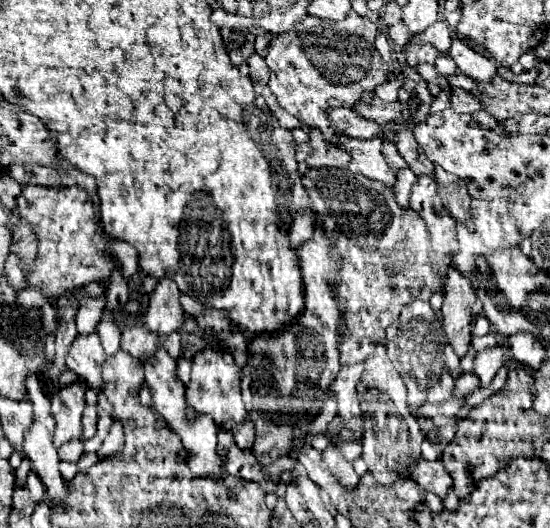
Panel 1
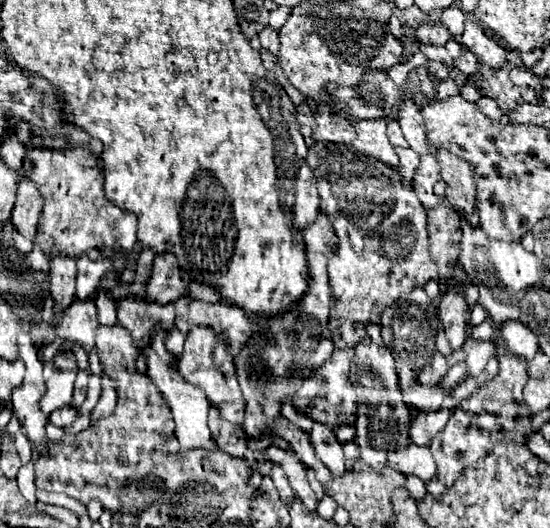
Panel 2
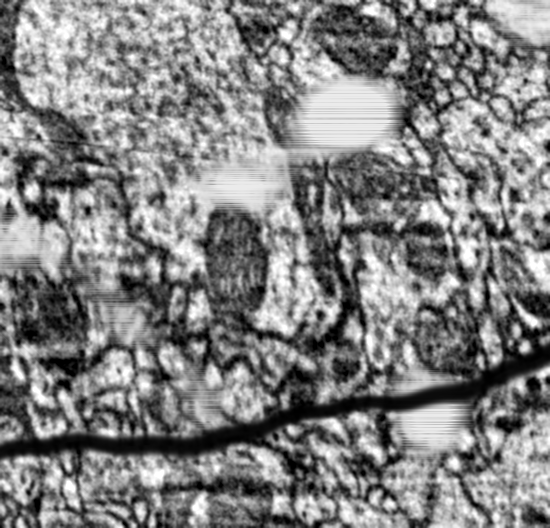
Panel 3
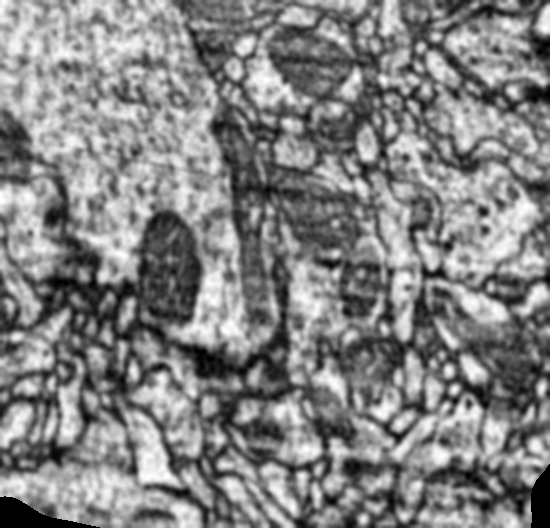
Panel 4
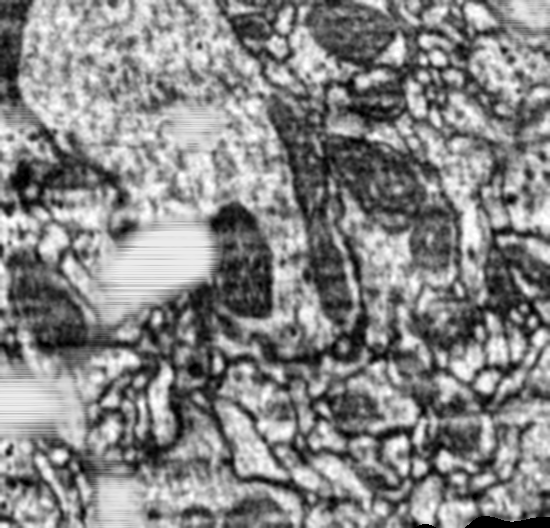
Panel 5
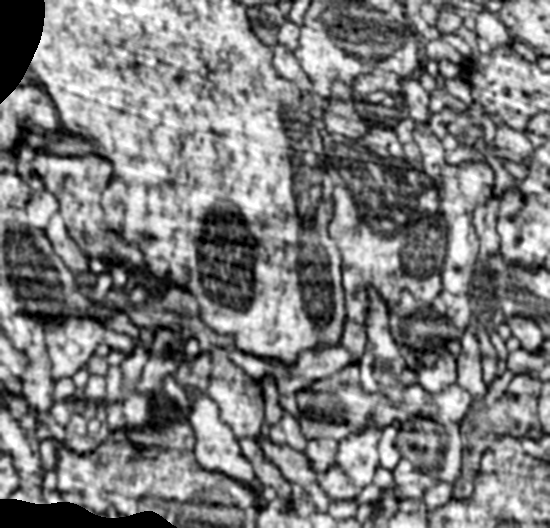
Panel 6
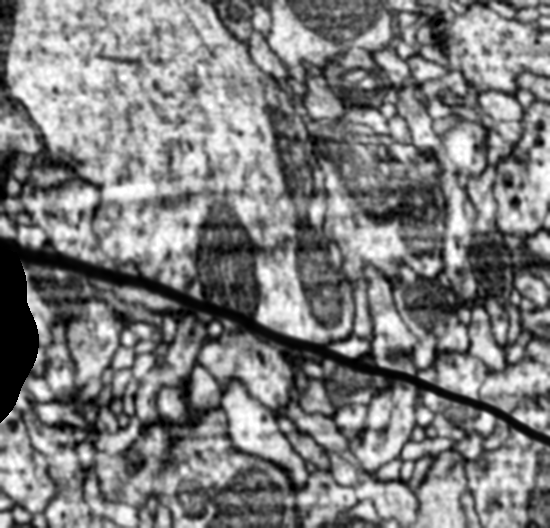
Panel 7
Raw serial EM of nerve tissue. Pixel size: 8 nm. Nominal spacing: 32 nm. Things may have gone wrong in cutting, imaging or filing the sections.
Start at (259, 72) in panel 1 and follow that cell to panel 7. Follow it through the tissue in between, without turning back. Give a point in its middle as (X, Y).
(262, 20)

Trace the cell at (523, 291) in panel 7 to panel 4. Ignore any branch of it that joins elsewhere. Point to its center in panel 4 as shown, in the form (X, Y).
(479, 377)

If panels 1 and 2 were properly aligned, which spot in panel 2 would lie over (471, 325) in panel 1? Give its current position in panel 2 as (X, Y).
(467, 311)

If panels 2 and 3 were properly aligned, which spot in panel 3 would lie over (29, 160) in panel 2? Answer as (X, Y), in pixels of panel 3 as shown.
(49, 197)

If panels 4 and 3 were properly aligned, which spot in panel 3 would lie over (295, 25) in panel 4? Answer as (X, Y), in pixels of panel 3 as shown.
(336, 4)

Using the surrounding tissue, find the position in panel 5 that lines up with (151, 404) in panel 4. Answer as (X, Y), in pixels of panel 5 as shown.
(239, 392)

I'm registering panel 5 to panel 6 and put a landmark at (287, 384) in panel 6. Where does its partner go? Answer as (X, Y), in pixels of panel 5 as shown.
(317, 389)

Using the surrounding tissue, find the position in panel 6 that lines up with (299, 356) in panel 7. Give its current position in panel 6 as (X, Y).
(272, 388)

